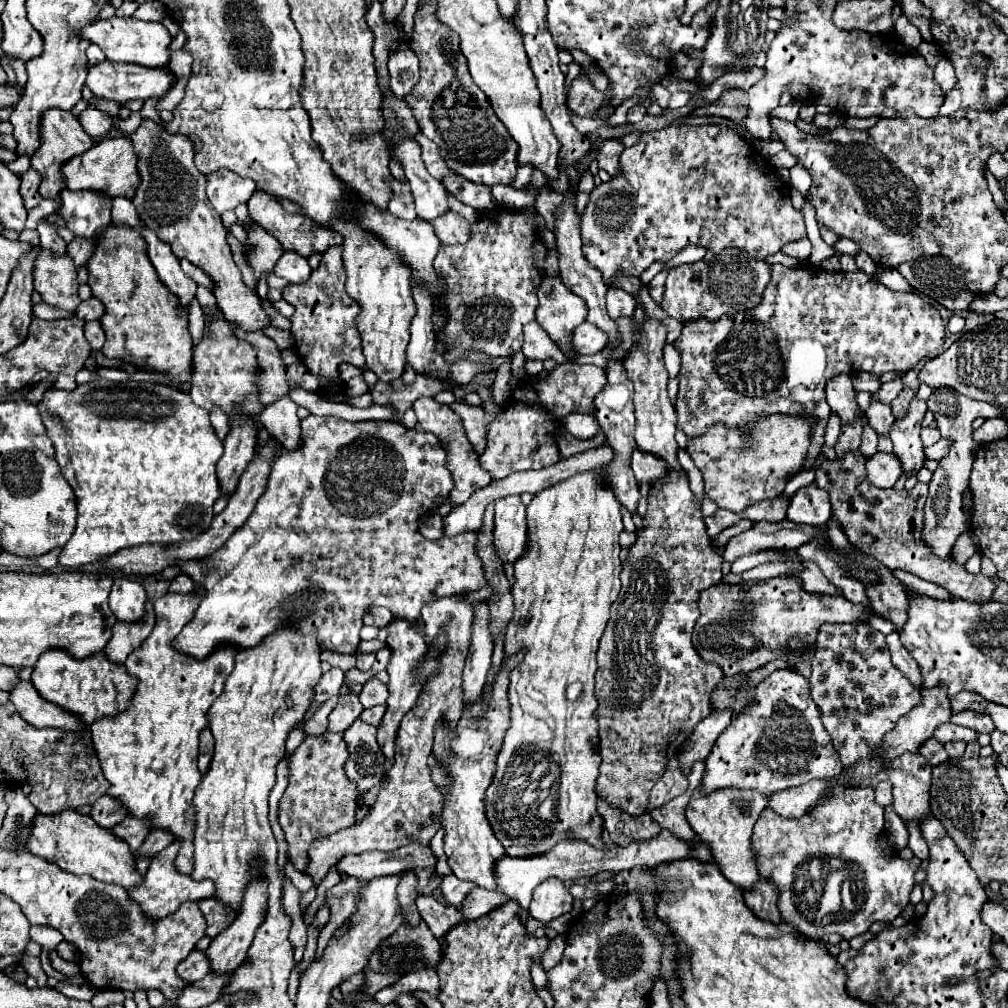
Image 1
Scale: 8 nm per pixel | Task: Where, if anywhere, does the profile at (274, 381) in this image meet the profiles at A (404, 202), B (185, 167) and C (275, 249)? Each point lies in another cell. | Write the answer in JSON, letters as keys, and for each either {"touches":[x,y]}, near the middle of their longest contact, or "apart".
{"A":"apart","B":{"touches":[248,332]},"C":"apart"}

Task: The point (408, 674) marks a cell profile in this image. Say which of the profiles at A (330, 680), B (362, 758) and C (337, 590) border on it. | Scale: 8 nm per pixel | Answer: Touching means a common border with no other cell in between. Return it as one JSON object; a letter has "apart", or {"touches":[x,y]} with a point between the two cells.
{"A":"apart","B":{"touches":[380,747]},"C":{"touches":[405,616]}}

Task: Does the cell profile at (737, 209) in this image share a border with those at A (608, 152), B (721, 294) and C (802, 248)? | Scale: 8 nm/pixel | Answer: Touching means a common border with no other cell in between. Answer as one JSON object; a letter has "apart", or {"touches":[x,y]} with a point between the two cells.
{"A":{"touches":[619,164]},"B":{"touches":[742,252]},"C":{"touches":[793,241]}}

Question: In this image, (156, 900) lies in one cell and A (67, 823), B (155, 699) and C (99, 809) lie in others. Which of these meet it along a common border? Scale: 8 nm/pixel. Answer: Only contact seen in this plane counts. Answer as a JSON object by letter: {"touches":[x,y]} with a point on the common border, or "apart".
{"A":{"touches":[136,886]},"B":{"touches":[175,864]},"C":"apart"}

